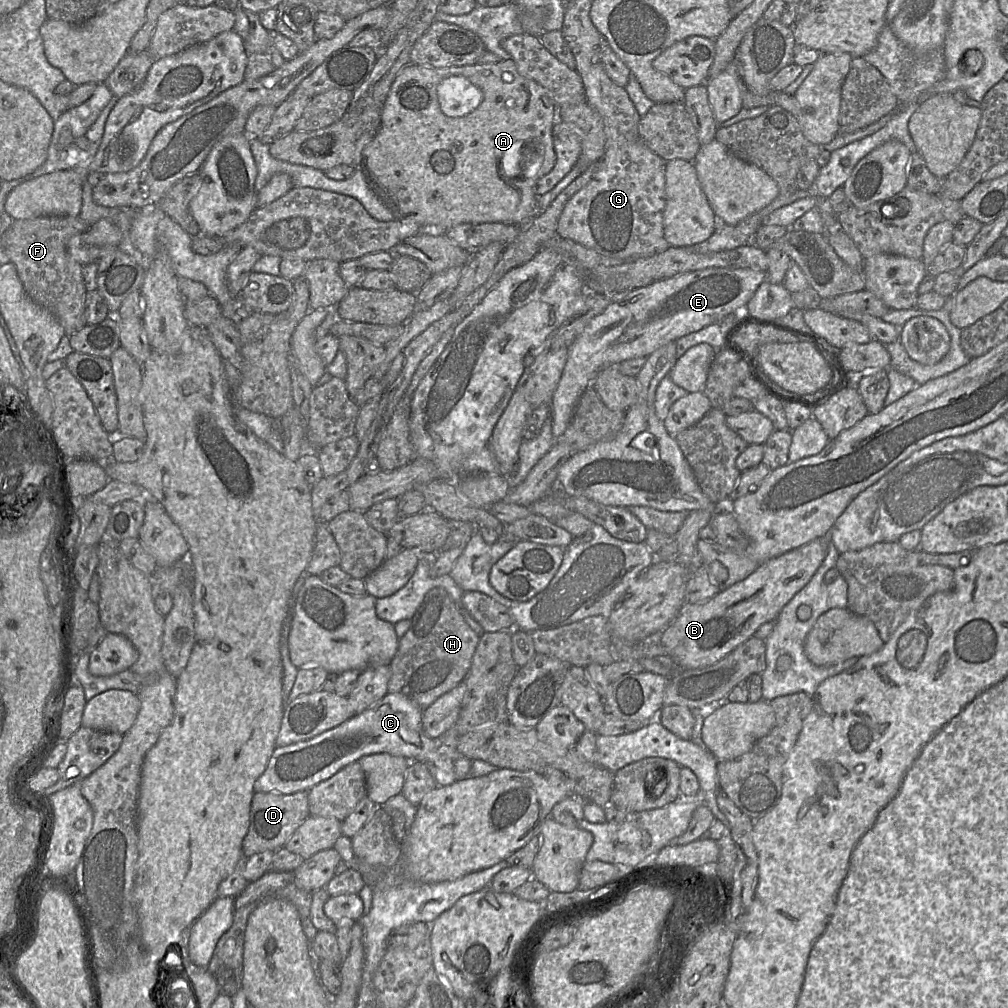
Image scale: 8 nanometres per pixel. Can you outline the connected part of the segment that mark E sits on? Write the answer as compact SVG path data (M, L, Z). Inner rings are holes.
M709 267L654 281L632 290L621 301L612 302L590 321L569 350L562 376L549 404L552 409L552 433L555 439L564 435L579 399L603 368L618 365L633 358L648 357L661 346L742 310L766 278L766 272L752 268Z

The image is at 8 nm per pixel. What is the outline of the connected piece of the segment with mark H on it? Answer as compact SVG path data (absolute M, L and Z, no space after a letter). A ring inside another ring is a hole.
M434 587L425 595L410 621L410 627L399 639L397 652L390 663L388 693L401 694L424 710L465 679L480 636L466 623L451 596L441 587Z

